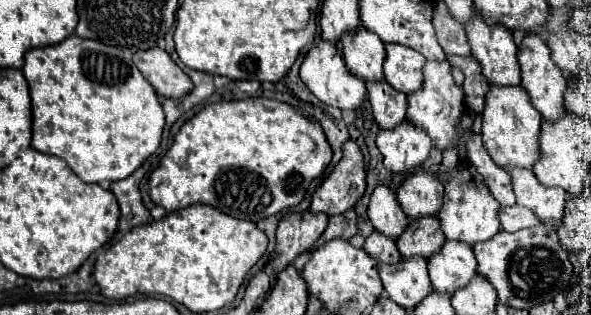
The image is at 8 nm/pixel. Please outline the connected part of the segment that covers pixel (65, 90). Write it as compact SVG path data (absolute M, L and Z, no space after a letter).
M73 34L59 44L27 50L21 72L23 76L27 72L25 80L31 94L31 146L39 152L63 158L83 182L107 186L115 180L123 180L133 174L161 144L165 114L157 100L157 92L137 70L131 54L121 48L109 48L97 40L81 40Z

